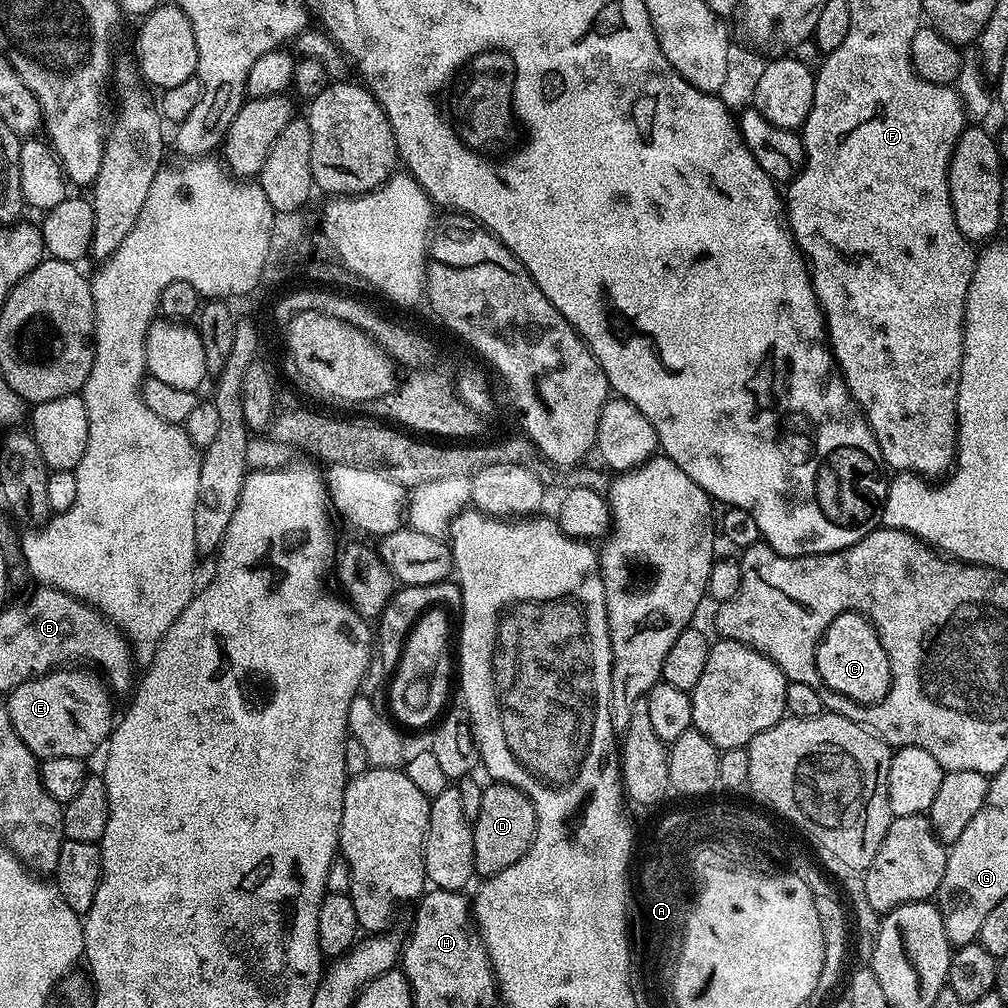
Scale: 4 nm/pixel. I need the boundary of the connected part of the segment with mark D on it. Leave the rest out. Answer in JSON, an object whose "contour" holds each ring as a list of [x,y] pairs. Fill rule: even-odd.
{"contour":[[[492,782],[489,785],[482,794],[482,811],[472,824],[475,875],[480,878],[497,876],[506,866],[514,866],[514,862],[528,853],[536,836],[536,811],[531,798],[513,784]]]}

